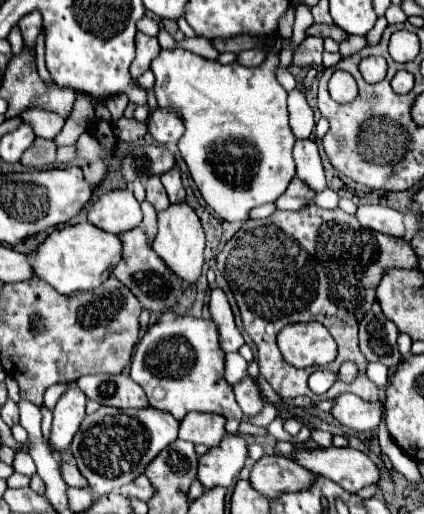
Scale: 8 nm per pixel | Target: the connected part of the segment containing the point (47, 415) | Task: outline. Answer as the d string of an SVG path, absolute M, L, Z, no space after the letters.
M42 404L40 406L40 410L42 412L42 434L47 442L47 444L49 444L49 448L51 448L51 442L49 442L49 434L51 434L51 425L52 425L52 411L50 411L48 408L46 408L44 406L44 404Z

